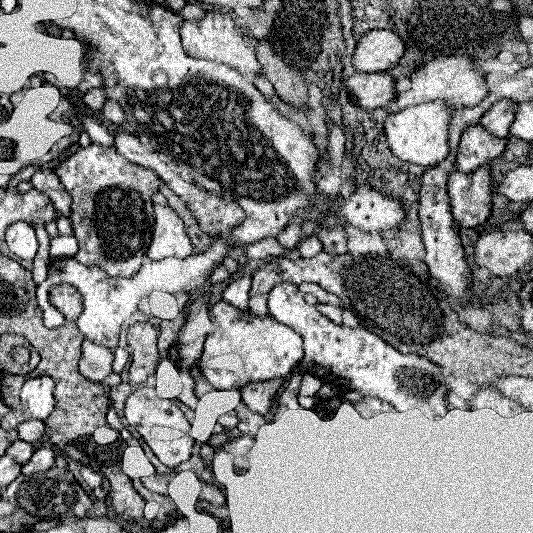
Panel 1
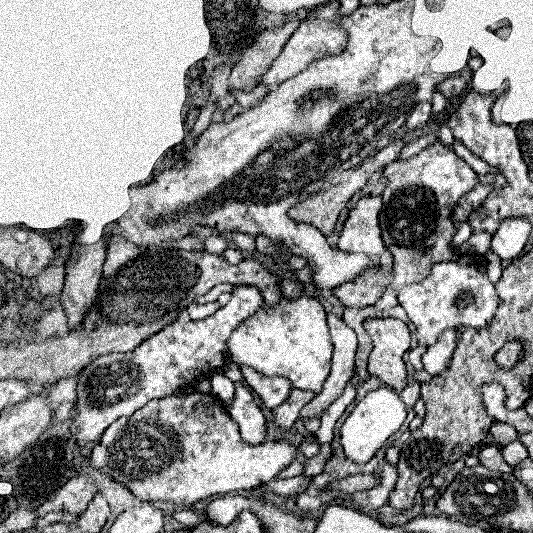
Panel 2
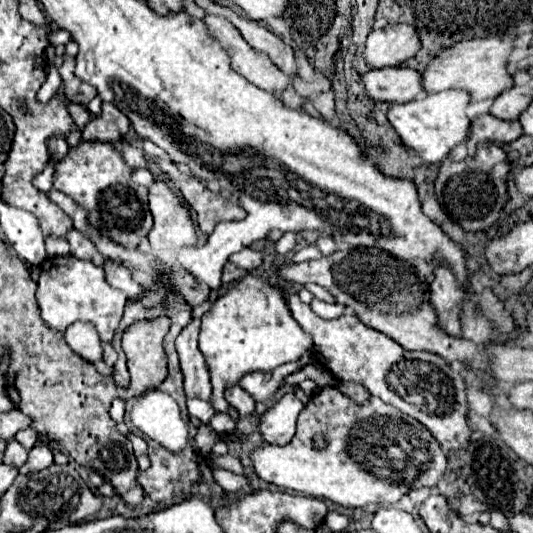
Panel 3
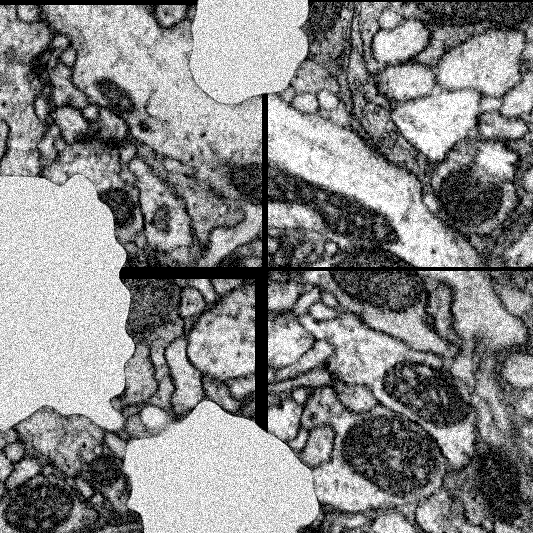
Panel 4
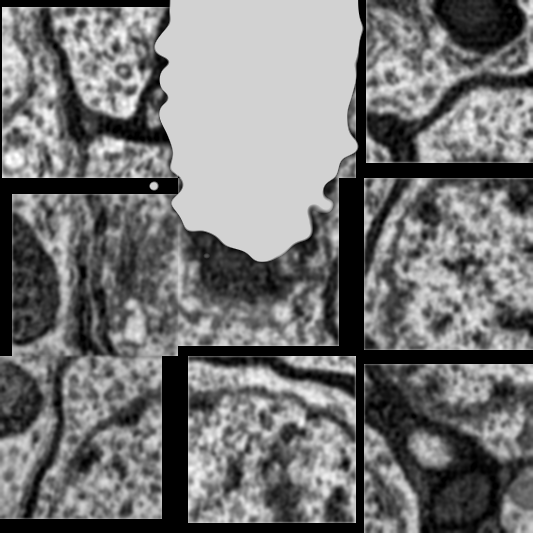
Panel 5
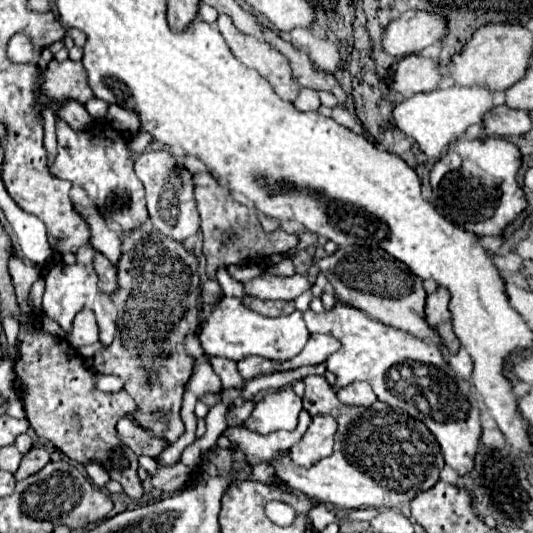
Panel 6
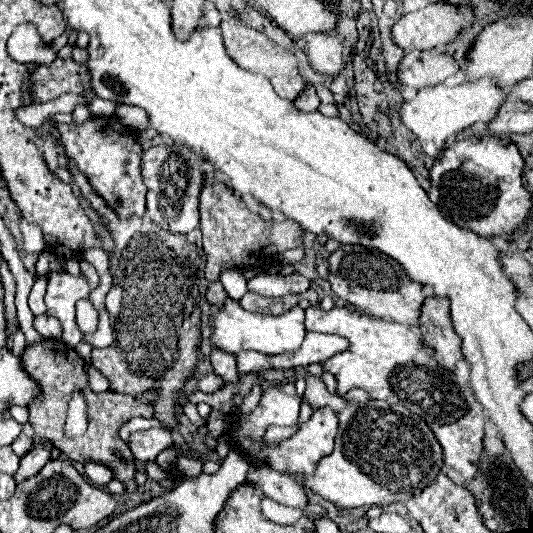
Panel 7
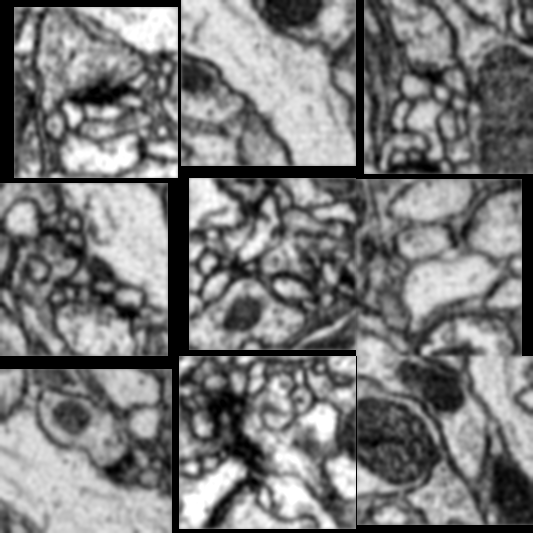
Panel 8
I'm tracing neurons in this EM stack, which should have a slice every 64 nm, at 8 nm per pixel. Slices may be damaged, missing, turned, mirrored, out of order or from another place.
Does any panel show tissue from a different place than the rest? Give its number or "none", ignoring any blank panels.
5

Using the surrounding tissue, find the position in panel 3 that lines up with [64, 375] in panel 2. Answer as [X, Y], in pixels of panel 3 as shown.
[468, 375]

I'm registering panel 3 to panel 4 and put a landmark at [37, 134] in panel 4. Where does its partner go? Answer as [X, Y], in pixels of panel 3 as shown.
[42, 129]

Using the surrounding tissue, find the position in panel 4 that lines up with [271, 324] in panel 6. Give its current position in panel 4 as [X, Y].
[272, 328]

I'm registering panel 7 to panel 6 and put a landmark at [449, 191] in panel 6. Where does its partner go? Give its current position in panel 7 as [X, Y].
[449, 191]

